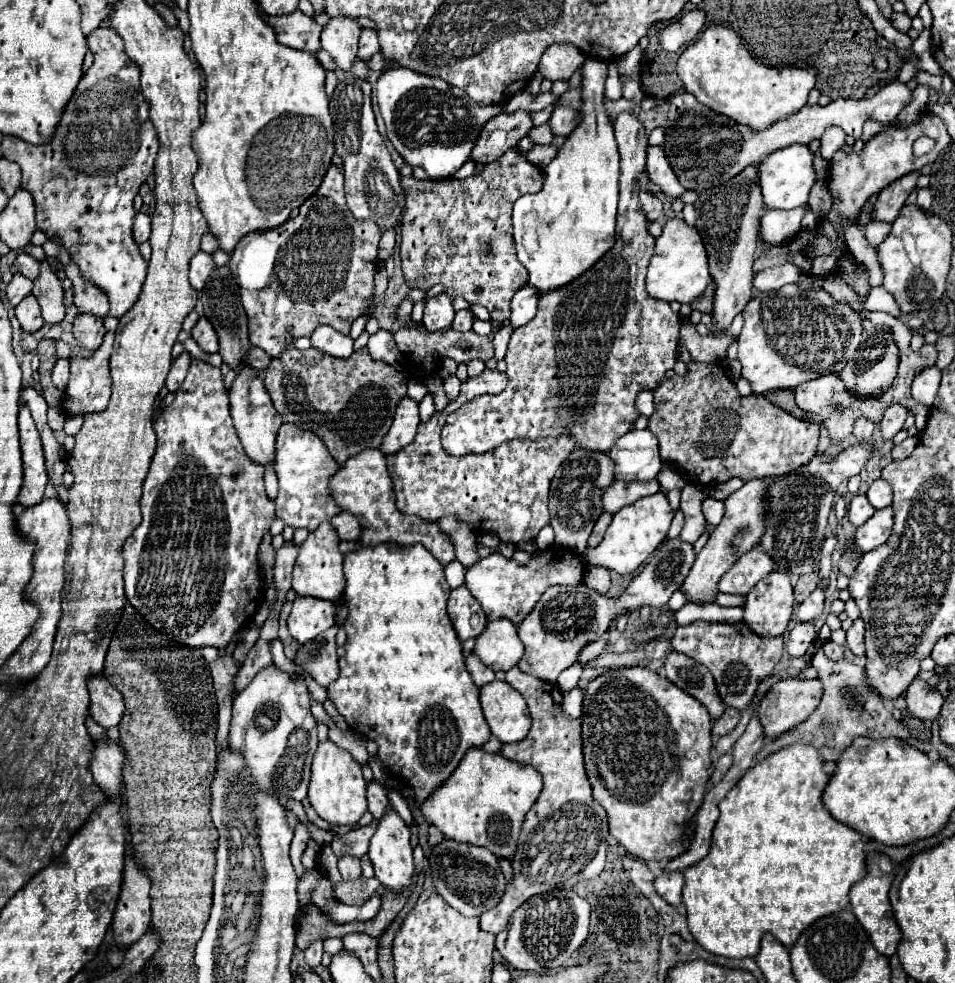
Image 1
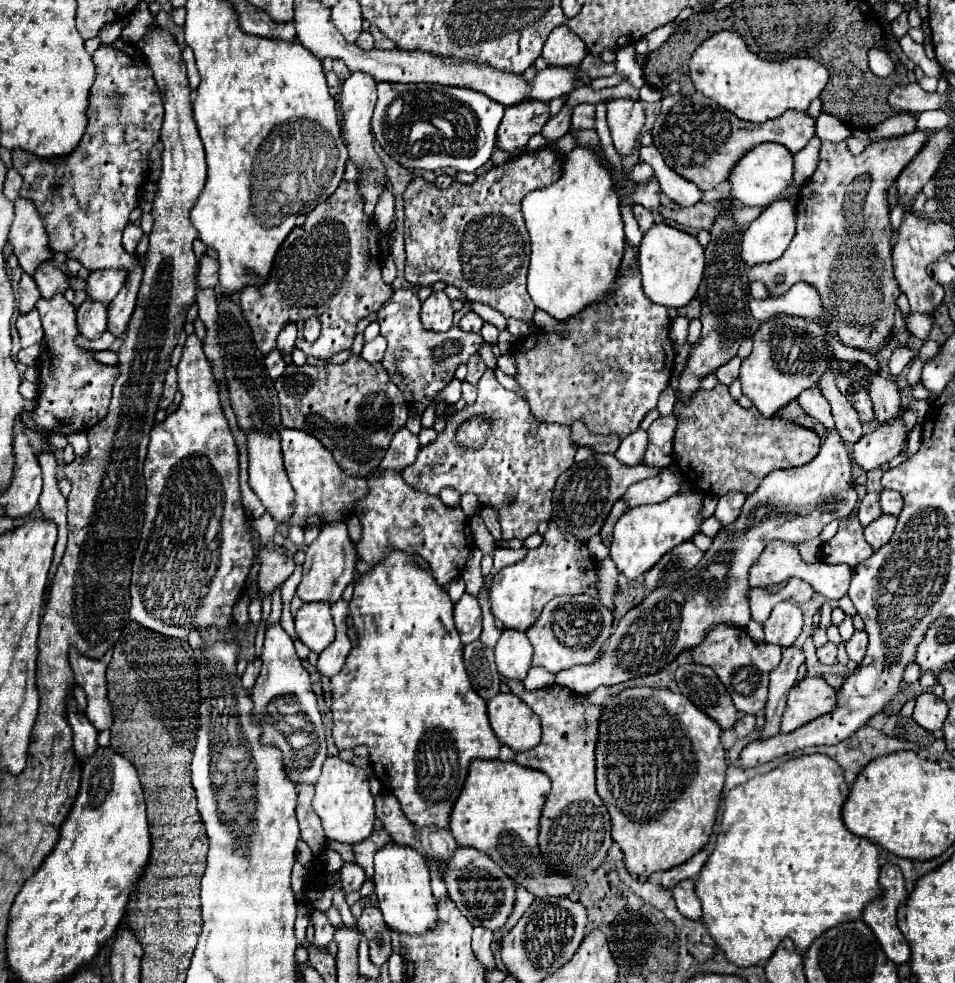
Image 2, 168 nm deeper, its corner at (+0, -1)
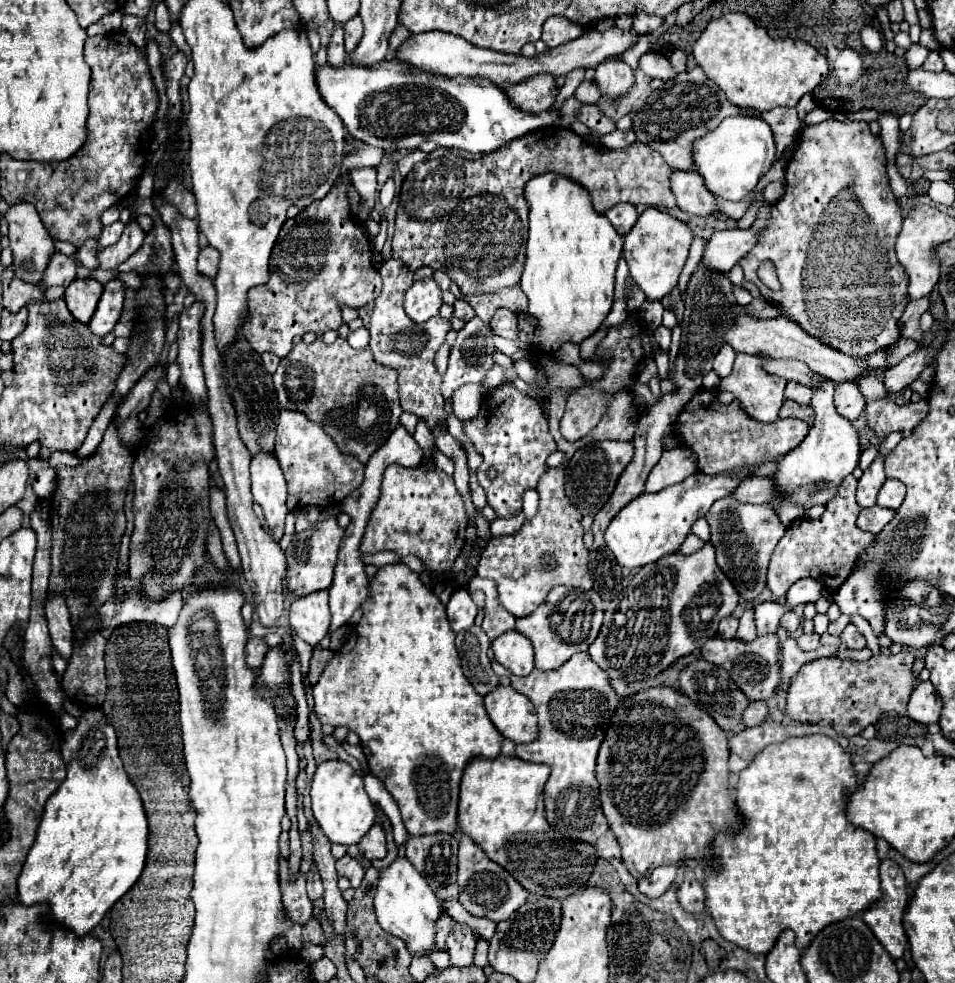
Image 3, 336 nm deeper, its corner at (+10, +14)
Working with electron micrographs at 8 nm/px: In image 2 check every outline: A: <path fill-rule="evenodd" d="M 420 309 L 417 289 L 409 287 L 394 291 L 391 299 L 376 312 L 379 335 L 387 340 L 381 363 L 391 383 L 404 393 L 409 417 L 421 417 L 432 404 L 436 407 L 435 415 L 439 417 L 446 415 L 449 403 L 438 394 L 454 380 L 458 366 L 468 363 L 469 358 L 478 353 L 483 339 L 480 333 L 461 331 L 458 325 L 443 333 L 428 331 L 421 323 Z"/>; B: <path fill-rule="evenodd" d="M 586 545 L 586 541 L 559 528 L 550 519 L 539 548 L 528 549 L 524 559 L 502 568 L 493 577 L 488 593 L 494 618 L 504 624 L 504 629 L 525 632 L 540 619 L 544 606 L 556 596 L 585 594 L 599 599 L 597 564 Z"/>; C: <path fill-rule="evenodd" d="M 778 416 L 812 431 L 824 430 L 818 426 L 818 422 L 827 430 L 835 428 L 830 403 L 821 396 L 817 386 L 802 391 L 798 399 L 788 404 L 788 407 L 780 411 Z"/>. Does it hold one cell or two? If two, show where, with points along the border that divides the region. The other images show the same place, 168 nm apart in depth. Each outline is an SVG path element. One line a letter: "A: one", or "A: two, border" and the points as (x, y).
A: one
B: one
C: two, border (797, 400), (799, 405), (817, 422)

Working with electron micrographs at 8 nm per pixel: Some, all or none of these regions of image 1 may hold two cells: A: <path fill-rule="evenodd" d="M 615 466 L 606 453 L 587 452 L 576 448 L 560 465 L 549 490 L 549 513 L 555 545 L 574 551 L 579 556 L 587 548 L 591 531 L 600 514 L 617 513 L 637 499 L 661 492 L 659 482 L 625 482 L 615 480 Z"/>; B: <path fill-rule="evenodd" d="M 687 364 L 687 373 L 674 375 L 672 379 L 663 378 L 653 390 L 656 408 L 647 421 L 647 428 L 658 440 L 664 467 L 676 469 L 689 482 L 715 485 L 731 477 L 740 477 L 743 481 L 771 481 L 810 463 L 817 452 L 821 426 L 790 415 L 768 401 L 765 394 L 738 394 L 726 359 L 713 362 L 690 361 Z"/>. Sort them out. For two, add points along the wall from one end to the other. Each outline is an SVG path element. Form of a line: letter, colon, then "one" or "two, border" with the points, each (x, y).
A: two, border (615, 480), (601, 493), (600, 509), (602, 511)
B: one

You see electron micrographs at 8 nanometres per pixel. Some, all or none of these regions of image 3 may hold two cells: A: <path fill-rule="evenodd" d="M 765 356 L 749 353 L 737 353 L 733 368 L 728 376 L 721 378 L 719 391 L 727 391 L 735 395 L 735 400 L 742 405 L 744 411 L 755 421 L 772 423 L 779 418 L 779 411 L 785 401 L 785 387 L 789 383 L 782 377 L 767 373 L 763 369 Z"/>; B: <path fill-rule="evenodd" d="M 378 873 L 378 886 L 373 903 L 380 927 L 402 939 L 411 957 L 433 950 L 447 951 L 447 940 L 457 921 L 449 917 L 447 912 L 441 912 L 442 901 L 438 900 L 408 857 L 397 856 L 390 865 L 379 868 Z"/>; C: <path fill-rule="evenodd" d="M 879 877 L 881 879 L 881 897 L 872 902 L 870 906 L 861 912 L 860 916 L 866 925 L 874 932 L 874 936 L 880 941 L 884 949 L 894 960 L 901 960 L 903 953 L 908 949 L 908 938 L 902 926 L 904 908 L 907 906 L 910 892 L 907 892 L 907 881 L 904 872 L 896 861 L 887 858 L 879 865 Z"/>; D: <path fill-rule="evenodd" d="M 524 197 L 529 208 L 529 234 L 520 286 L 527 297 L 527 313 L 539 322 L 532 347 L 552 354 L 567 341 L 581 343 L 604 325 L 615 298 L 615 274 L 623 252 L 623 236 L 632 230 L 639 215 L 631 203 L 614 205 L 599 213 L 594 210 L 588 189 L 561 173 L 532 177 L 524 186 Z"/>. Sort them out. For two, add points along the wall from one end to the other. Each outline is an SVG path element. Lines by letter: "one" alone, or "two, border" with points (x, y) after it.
A: one
B: two, border (441, 912), (434, 921), (434, 945), (436, 949)
C: one
D: two, border (603, 213), (611, 225), (622, 236)

